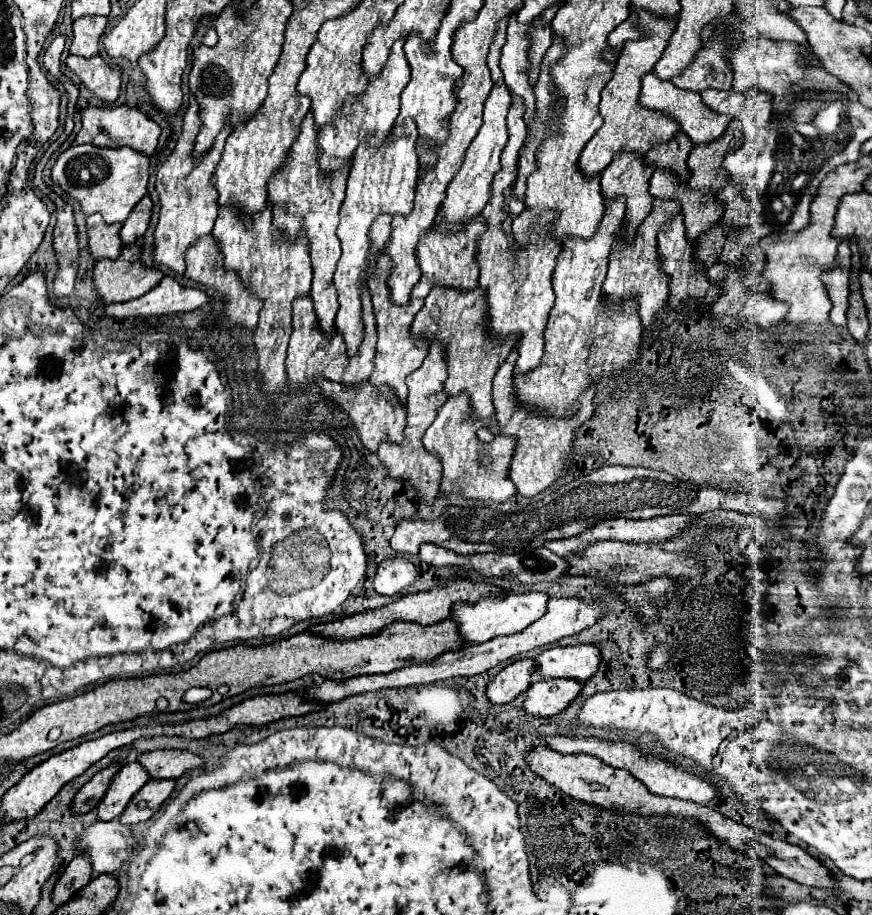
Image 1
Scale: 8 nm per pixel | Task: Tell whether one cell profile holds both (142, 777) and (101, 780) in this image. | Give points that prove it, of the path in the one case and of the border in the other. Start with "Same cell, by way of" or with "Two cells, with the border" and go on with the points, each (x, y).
Two cells, with the border (97, 808), (104, 795), (108, 792), (108, 787), (110, 787), (112, 779), (118, 773), (123, 762)

